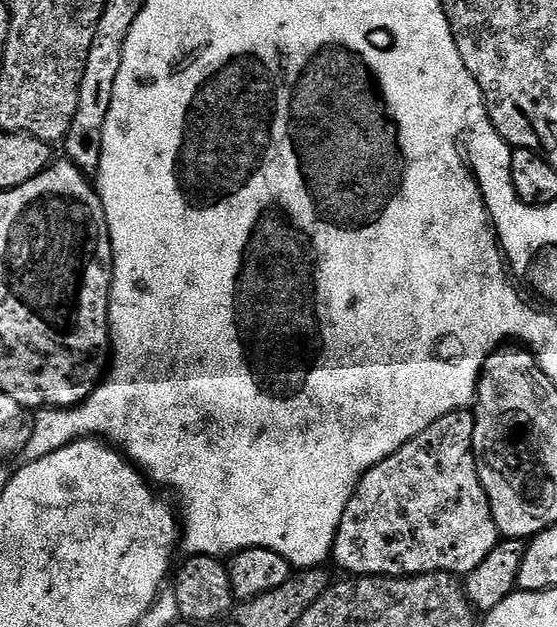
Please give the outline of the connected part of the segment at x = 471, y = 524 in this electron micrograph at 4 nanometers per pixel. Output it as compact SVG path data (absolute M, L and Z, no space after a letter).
M469 409L443 415L399 451L371 467L343 511L331 554L342 574L354 577L419 577L428 573L467 575L491 555L499 534L485 494L485 482L473 454L475 419Z

